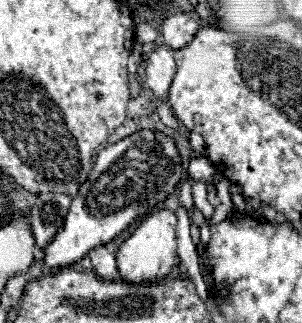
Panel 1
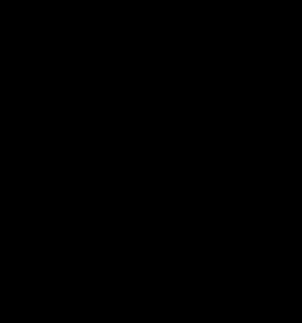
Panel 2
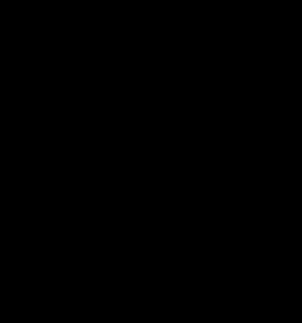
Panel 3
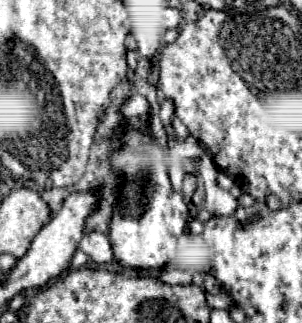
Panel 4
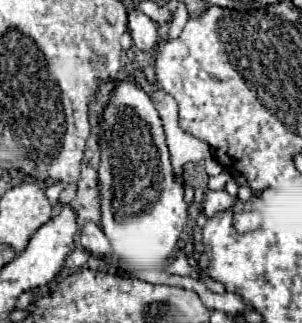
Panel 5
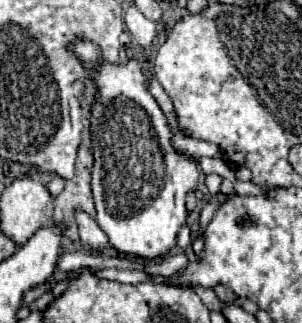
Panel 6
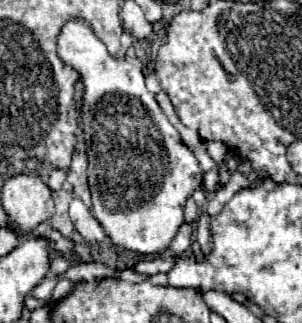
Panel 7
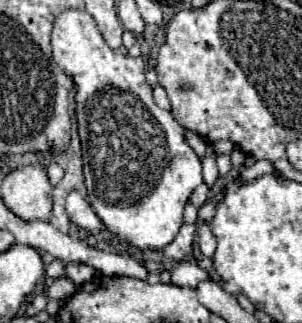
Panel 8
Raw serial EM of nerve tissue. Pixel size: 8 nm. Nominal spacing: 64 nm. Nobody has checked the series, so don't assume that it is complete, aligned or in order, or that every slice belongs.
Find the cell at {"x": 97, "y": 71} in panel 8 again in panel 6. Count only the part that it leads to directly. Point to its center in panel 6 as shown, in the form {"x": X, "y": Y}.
{"x": 139, "y": 182}

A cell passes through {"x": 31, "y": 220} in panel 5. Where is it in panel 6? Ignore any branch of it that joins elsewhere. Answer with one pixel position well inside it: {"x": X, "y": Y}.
{"x": 26, "y": 205}

